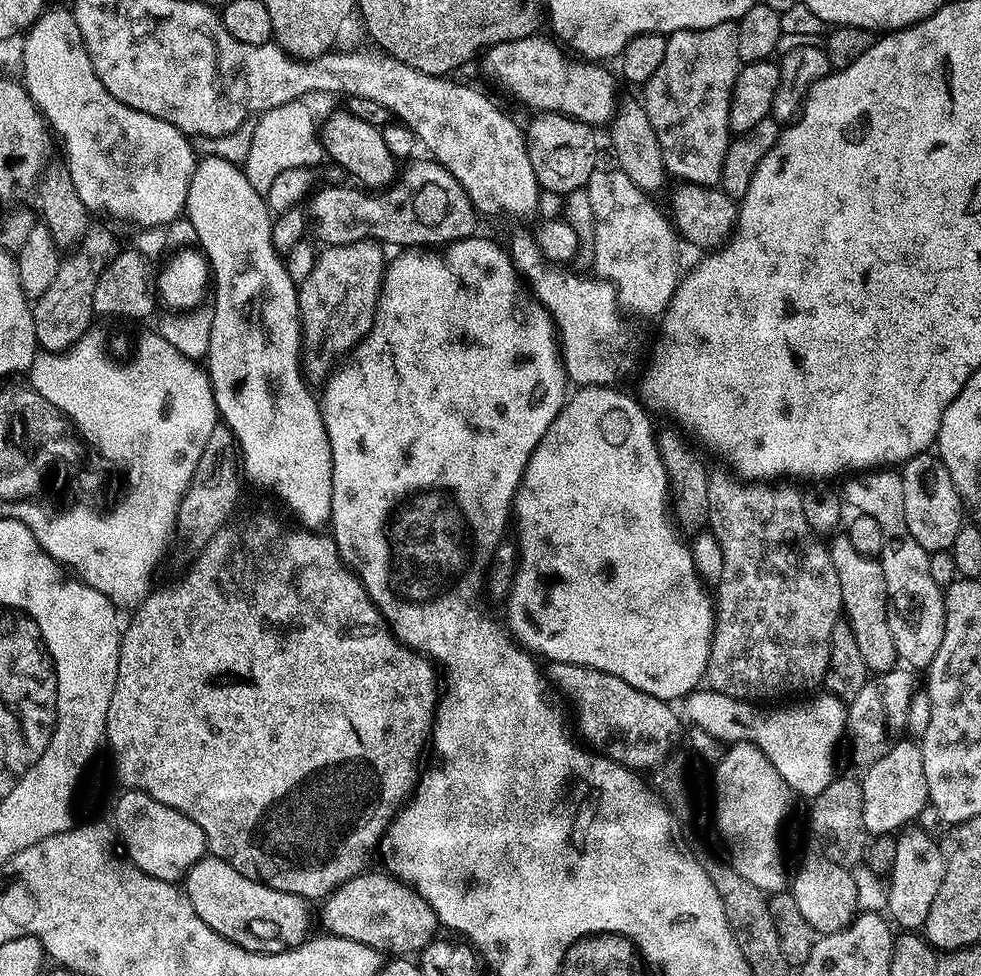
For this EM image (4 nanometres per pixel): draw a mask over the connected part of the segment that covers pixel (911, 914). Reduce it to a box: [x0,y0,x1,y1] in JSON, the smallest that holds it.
[887,826,946,930]

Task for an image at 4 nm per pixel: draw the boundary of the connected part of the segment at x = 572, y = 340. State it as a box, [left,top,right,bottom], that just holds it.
[528,266,640,388]

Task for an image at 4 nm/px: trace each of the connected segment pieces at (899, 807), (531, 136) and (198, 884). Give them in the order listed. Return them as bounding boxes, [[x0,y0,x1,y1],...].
[[863,738,929,834],[526,112,596,193],[186,854,309,954]]

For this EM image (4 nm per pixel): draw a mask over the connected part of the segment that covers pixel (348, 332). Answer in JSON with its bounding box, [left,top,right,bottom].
[296,240,386,386]

